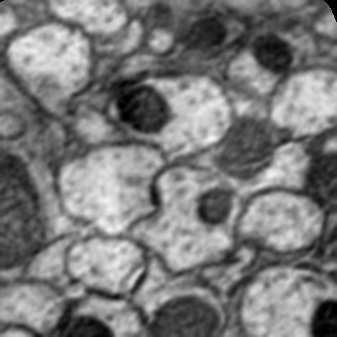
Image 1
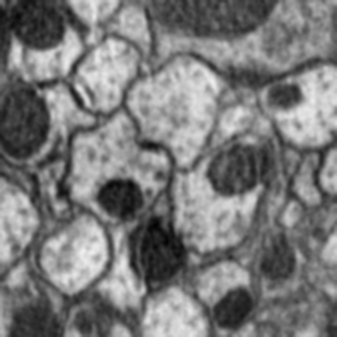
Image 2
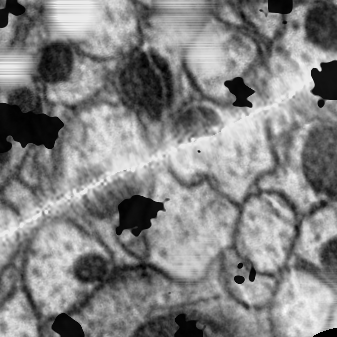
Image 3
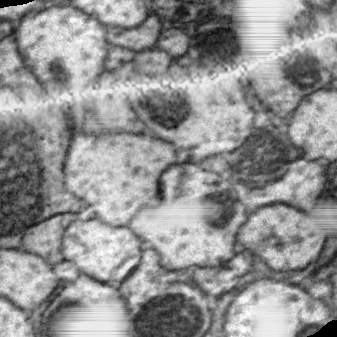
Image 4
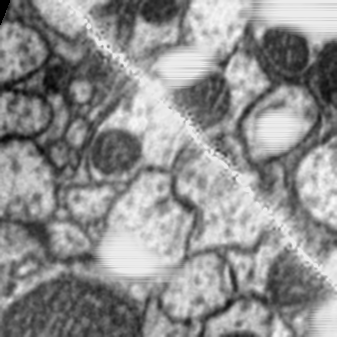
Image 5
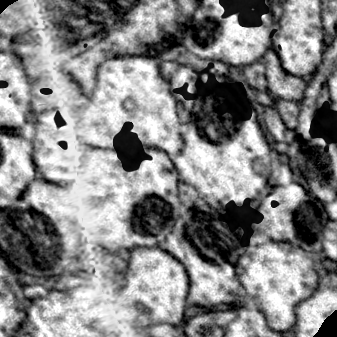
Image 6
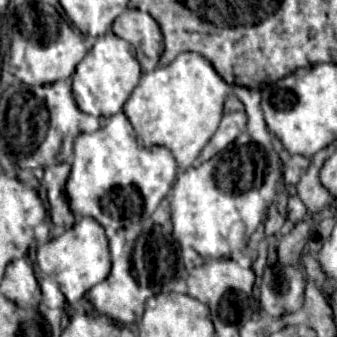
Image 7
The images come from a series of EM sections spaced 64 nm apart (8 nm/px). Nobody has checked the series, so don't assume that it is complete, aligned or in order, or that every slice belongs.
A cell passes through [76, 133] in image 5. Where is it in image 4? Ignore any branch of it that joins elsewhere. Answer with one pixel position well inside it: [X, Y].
[154, 61]

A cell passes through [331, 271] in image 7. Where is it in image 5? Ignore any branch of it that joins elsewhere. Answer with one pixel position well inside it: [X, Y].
[15, 49]

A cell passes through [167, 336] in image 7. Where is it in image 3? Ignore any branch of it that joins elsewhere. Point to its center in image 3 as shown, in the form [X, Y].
[104, 24]

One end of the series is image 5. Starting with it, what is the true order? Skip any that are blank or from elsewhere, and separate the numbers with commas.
5, 1, 4, 2, 6, 3, 7

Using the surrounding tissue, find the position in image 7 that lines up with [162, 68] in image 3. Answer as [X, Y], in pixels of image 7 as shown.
[134, 267]

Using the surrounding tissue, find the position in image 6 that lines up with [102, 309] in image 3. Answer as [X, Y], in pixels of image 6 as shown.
[180, 0]

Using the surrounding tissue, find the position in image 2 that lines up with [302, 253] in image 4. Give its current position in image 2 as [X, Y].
[55, 268]

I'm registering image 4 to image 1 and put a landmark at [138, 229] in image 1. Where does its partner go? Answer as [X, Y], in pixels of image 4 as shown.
[137, 220]

